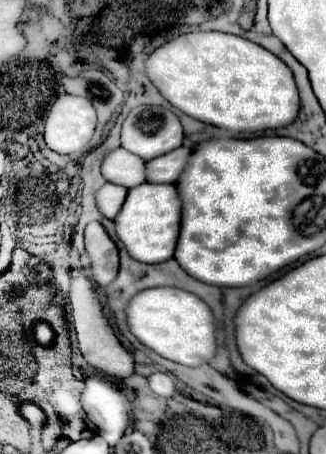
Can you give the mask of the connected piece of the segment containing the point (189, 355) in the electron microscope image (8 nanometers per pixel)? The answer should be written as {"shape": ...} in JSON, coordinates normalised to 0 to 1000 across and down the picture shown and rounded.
{"shape":[[[540,632],[442,637],[405,654],[387,694],[405,738],[521,795],[577,808],[613,808],[626,800],[644,800],[644,791],[663,782],[669,756],[656,694],[644,676],[583,641]]]}

